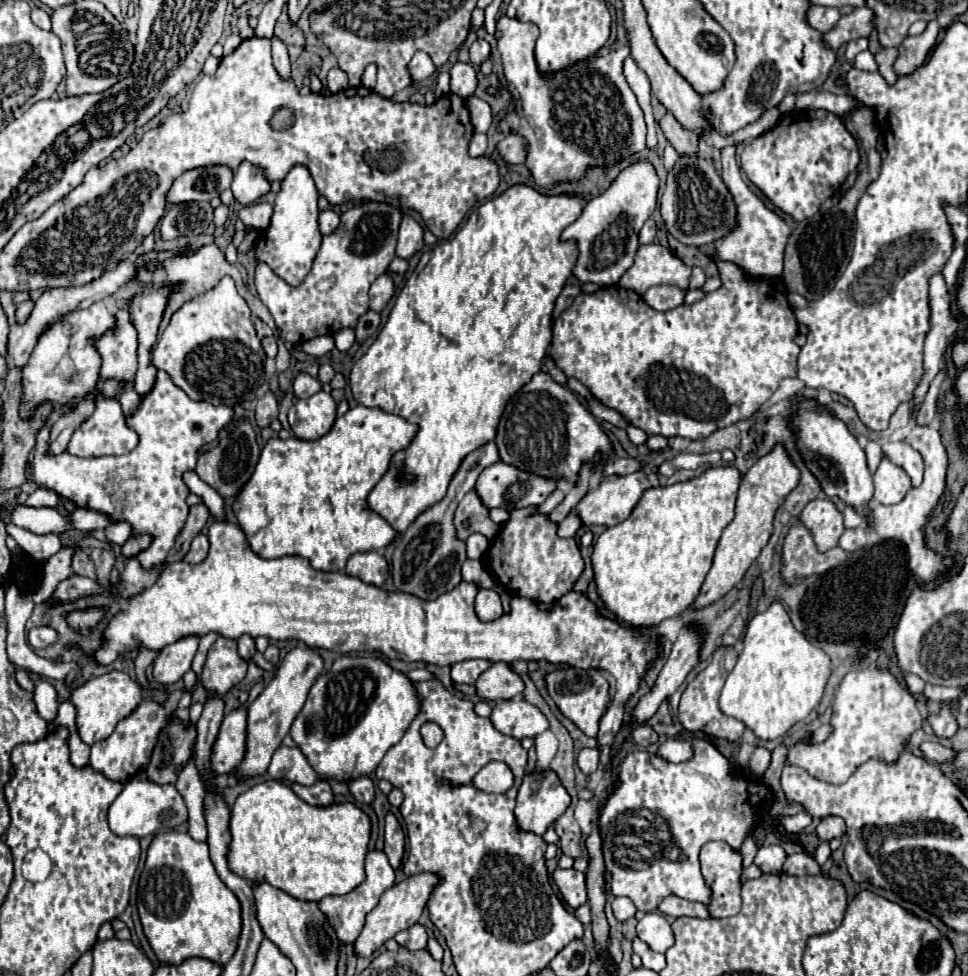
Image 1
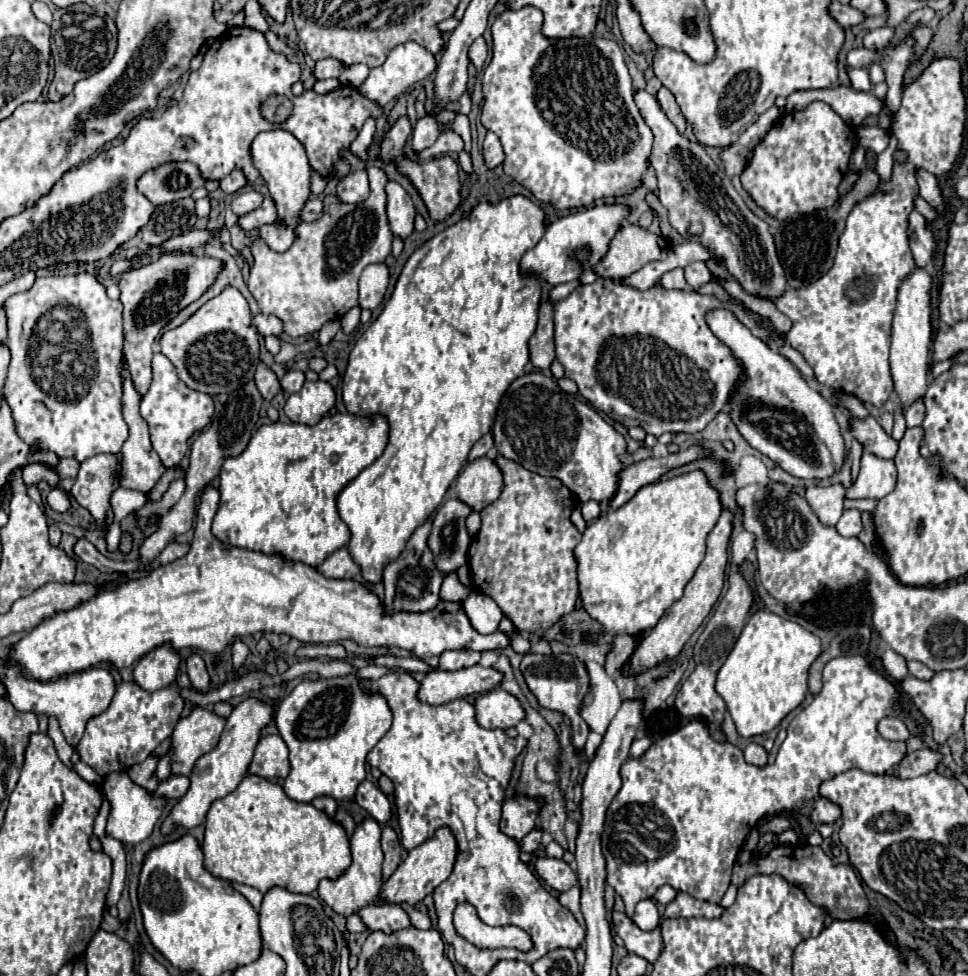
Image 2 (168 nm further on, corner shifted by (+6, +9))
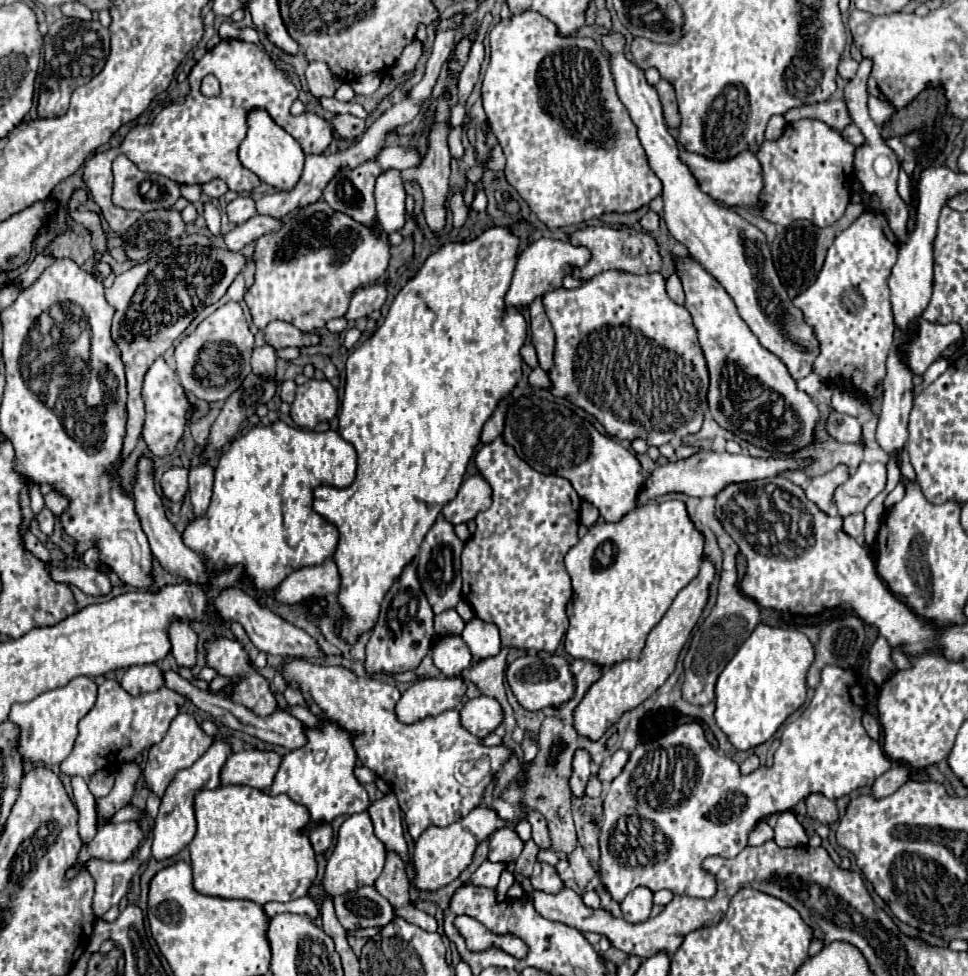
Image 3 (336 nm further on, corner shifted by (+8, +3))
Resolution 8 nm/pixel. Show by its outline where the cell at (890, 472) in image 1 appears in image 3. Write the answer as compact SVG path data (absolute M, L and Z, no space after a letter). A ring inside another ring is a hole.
M862 462L854 476L850 476L834 492L834 502L838 514L850 516L854 512L864 512L874 496L878 496L886 486L886 464L882 462Z

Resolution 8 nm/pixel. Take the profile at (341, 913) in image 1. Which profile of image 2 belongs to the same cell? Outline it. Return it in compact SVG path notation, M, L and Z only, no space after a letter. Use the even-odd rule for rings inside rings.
M368 818L364 820L356 832L350 838L350 850L352 850L352 864L350 868L336 880L322 880L318 884L318 894L320 898L340 916L348 918L354 912L366 908L370 902L376 900L380 886L382 886L382 860L384 854L380 850L380 826Z

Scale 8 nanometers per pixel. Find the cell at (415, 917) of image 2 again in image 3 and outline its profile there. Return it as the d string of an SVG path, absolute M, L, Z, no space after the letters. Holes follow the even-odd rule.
M388 852L384 872L382 872L380 878L374 882L374 888L376 888L382 896L388 898L388 902L400 912L402 918L406 918L406 920L418 924L420 928L424 928L424 930L428 930L428 932L436 932L436 928L438 928L436 920L434 920L430 914L422 912L422 910L418 910L418 908L414 908L414 906L410 904L410 894L408 894L408 890L410 890L410 880L408 880L408 876L406 876L406 866L404 866L404 862L398 858L398 854Z

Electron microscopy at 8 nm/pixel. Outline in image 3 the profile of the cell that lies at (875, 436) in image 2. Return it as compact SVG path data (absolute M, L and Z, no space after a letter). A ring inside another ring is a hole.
M830 410L828 420L826 420L826 432L838 442L852 442L854 444L860 440L862 426L858 424L858 420L854 416L846 416L846 414Z

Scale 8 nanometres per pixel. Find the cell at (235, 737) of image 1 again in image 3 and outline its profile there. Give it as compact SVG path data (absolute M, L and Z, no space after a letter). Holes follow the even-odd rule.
M178 714L178 716L172 720L172 724L170 724L166 736L164 736L158 744L154 744L154 746L148 750L148 758L146 758L142 776L144 776L146 786L150 788L150 792L156 794L158 798L162 798L162 794L164 794L166 786L172 782L174 774L176 774L178 770L182 770L182 768L190 768L190 766L210 748L210 744L212 744L212 736L204 734L204 732L200 730L198 722L196 722L190 714Z

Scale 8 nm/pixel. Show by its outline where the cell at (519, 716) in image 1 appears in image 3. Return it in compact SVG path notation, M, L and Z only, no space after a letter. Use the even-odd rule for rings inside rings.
M476 696L462 706L460 722L470 734L474 734L478 738L484 738L500 726L502 708L490 696Z

